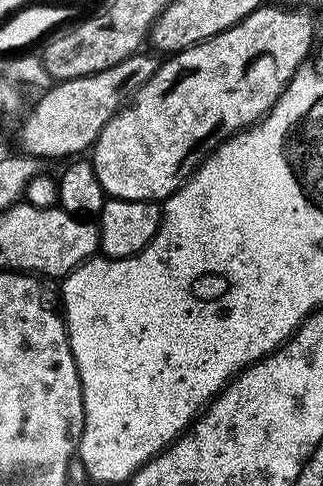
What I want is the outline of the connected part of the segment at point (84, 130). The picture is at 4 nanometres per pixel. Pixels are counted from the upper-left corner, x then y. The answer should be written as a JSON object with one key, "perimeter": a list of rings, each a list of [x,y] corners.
{"perimeter":[[[136,53],[122,59],[109,69],[101,69],[92,75],[64,79],[42,92],[35,108],[27,115],[27,120],[19,127],[19,143],[24,152],[34,155],[40,161],[78,156],[94,148],[95,139],[105,129],[105,125],[134,96],[136,91],[153,77],[160,60],[151,55]]]}

